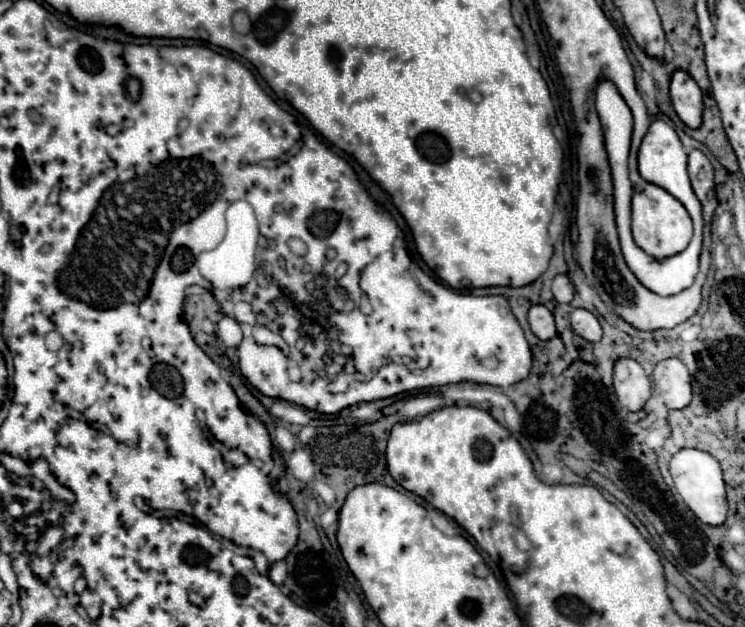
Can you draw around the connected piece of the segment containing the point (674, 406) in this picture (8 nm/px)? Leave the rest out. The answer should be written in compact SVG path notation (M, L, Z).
M679 358L663 360L653 372L655 390L669 410L681 410L691 402L691 376Z

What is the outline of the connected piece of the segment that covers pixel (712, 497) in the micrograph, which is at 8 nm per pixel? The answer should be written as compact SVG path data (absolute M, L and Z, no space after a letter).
M683 448L671 458L669 472L673 476L677 492L681 494L685 504L693 510L693 514L701 522L705 522L709 526L719 526L725 522L725 518L727 518L727 496L725 496L723 472L721 472L719 462L711 454L707 454L703 450L695 450L695 448Z

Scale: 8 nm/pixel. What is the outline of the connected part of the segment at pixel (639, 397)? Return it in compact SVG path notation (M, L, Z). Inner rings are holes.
M619 358L613 368L613 386L619 404L631 412L639 412L649 400L649 378L639 362L631 358Z

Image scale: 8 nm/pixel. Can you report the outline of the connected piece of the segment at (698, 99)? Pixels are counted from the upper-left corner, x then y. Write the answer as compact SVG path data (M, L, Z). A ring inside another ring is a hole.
M677 70L671 80L671 102L677 112L677 116L689 126L689 128L699 128L703 122L703 92L687 76L687 72Z

